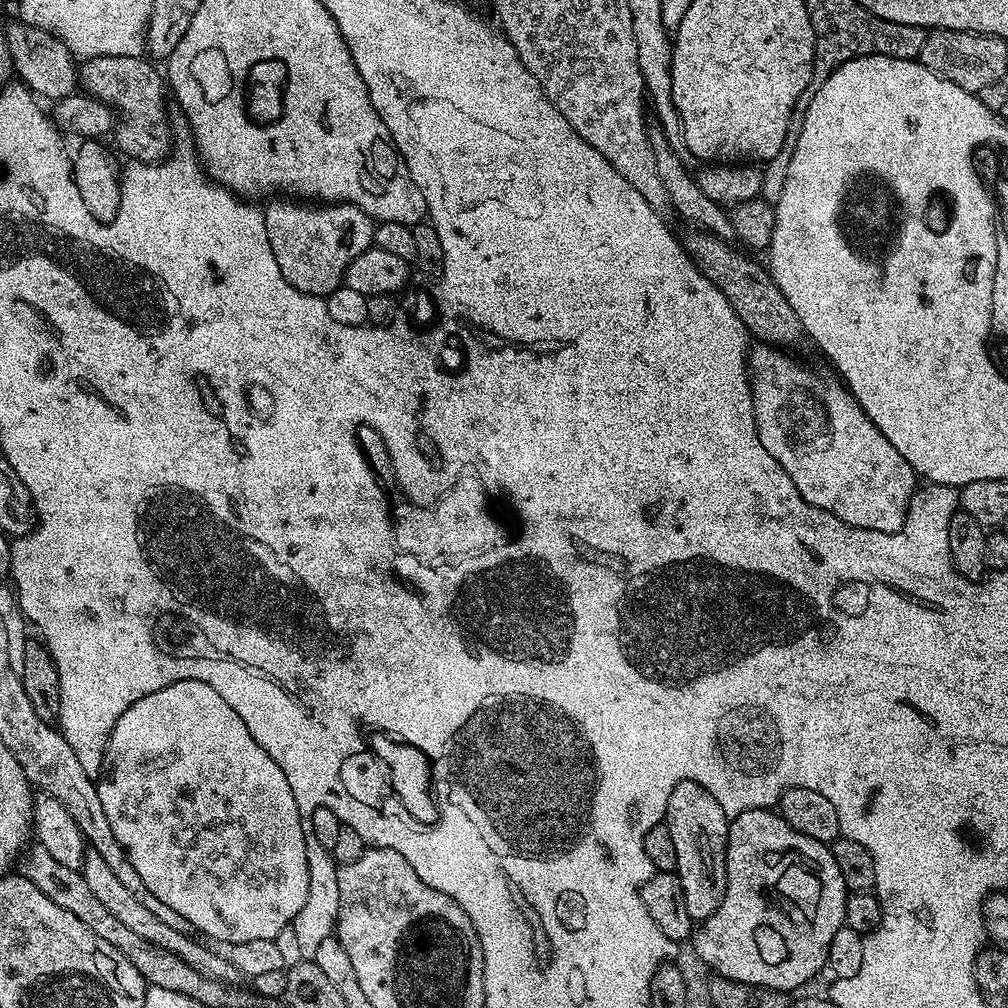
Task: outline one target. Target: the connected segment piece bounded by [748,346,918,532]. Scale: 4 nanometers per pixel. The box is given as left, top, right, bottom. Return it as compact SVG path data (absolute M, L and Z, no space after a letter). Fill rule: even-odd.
M771 346L753 347L748 354L748 381L752 387L752 413L756 419L758 438L762 442L762 446L766 446L770 458L774 458L774 462L778 462L778 466L782 466L782 470L786 470L786 474L790 474L790 482L794 482L794 486L798 486L798 494L802 494L802 498L806 498L806 502L834 514L839 520L855 528L878 530L879 532L902 530L908 517L908 503L912 501L912 494L918 487L917 474L910 466L910 462L906 462L906 458L902 458L902 454L898 454L898 450L894 450L894 446L890 446L890 442L886 442L882 430L878 430L878 426L874 426L874 422L870 422L870 418L864 413L862 406L854 399L852 393L844 387L839 379L829 376L815 376L806 365L799 364L787 351Z

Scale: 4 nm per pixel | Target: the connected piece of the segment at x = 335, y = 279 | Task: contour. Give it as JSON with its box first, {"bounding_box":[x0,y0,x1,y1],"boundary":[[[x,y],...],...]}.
{"bounding_box":[263,198,376,298],"boundary":[[[272,198],[263,205],[266,238],[274,250],[280,277],[294,290],[321,298],[344,284],[344,275],[354,258],[373,247],[376,224],[353,204],[301,202],[296,198]]]}

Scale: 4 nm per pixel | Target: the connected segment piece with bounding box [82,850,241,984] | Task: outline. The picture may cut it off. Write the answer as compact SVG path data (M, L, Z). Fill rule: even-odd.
M91 850L85 851L82 871L86 878L86 886L90 886L91 892L100 899L102 906L106 906L106 910L110 910L110 914L115 914L129 930L134 930L134 934L146 938L146 942L154 942L154 946L162 946L162 950L170 950L170 954L182 958L182 962L186 962L186 966L194 966L194 970L198 970L198 974L206 974L206 978L221 980L224 984L234 984L241 979L240 972L229 962L227 955L220 953L219 956L214 949L207 948L207 946L212 946L192 936L182 934L170 926L165 926L154 914L150 914L150 910L146 910L146 906L142 906L142 902L138 902L138 898L134 898L134 894L130 894L130 890L126 890L126 885L118 882L117 876L112 873L110 866L106 866L102 854Z

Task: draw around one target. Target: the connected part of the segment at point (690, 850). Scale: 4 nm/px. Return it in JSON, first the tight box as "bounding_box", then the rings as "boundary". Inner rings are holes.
{"bounding_box":[664,780,730,922],"boundary":[[[683,780],[670,790],[670,802],[666,802],[664,825],[670,830],[674,850],[678,853],[676,877],[682,882],[682,894],[686,898],[686,910],[694,922],[702,922],[722,906],[726,894],[726,850],[728,849],[728,825],[730,817],[724,813],[716,796],[703,788],[698,780]]]}

